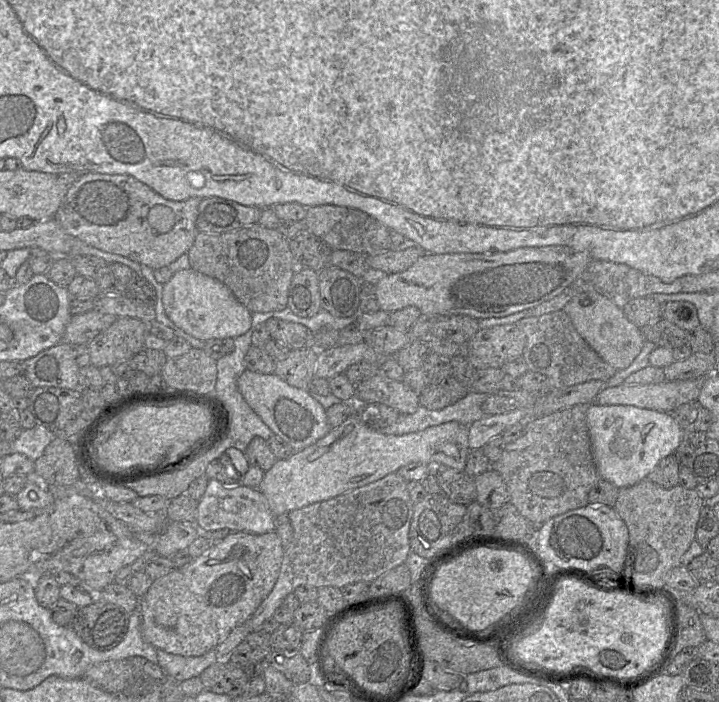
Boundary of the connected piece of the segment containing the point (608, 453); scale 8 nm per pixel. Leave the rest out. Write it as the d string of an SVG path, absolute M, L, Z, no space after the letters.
M590 404L586 418L599 476L618 488L646 479L662 459L674 455L687 435L673 413L632 405Z

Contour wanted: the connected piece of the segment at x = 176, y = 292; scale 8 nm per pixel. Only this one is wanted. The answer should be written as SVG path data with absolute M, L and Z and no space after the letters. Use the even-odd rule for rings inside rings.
M191 268L186 270L180 270L178 272L175 272L171 279L163 284L163 292L162 292L162 302L164 306L164 310L166 312L166 315L172 320L172 322L177 325L179 328L184 330L186 333L202 340L202 341L208 341L212 339L224 339L224 338L236 338L240 335L243 335L246 333L249 329L252 327L252 313L240 302L238 299L234 296L234 294L231 292L231 290L222 282L219 280L207 276L201 272L195 271Z

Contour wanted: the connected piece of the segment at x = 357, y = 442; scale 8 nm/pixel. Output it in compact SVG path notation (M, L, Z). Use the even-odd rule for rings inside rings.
M357 414L349 417L339 427L331 429L328 434L313 445L295 451L288 459L277 459L273 467L265 472L259 489L267 499L271 512L275 516L279 516L369 485L388 474L396 473L400 468L410 463L417 462L431 467L449 467L464 470L469 452L467 427L457 422L428 427L414 433L386 435L365 425Z

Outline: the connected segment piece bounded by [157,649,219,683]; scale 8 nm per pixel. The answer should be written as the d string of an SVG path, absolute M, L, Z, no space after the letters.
M157 649L157 659L166 676L177 683L200 677L205 669L219 662L215 649L201 656L181 656Z

